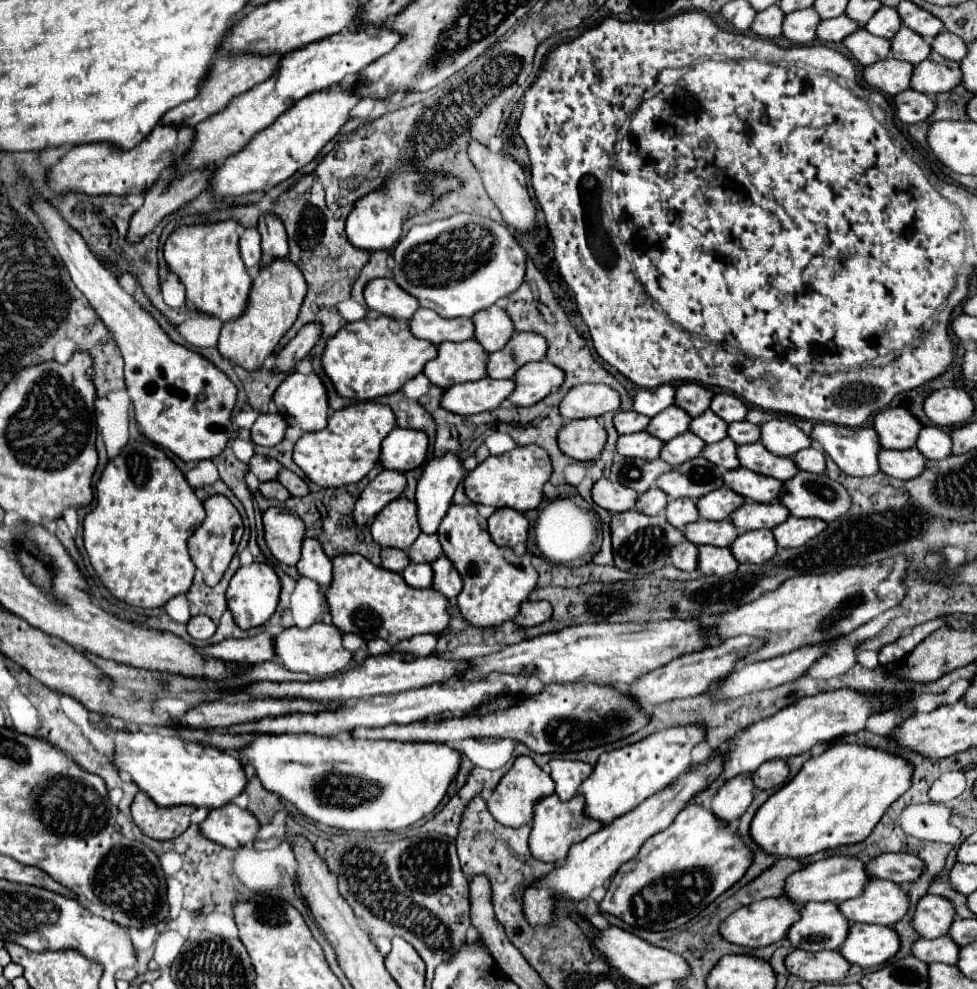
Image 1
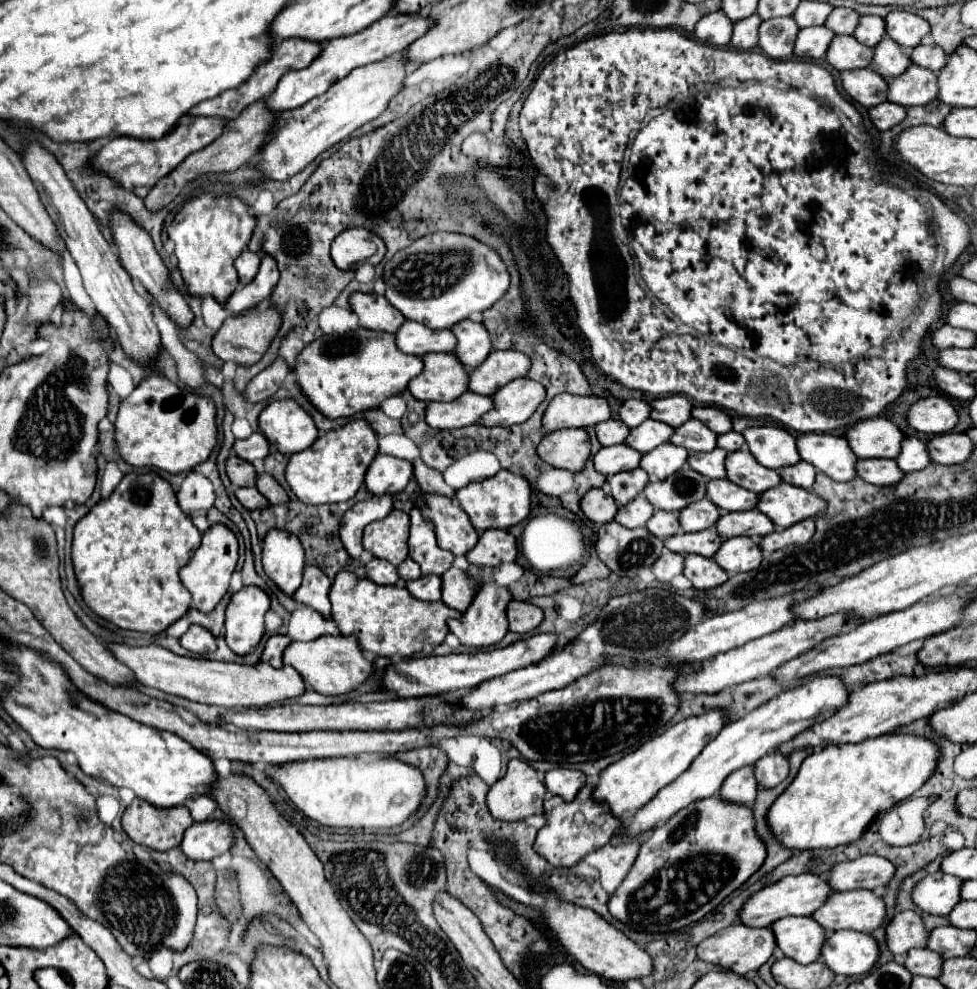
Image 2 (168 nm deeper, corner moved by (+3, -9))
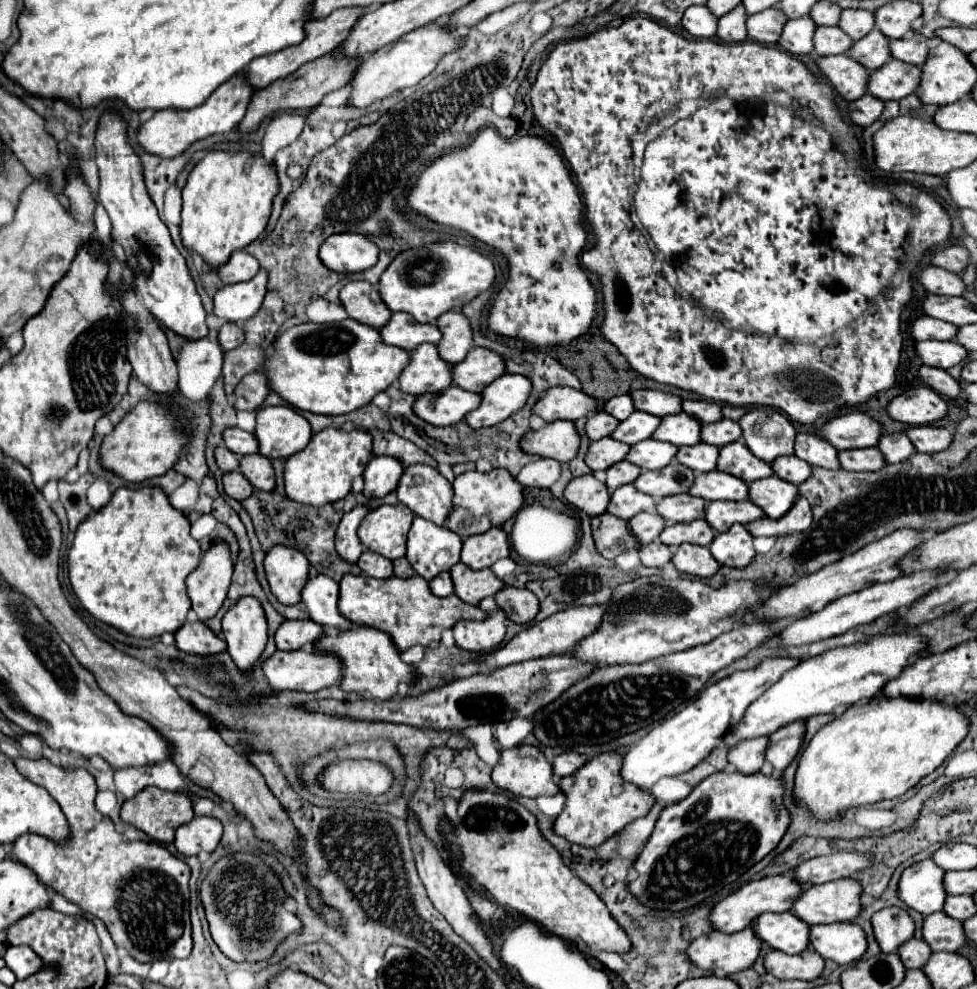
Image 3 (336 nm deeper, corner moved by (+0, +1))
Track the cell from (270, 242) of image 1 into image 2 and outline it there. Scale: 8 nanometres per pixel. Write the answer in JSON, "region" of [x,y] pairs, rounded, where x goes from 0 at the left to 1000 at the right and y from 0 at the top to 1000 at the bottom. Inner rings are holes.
{"region":[[[271,258],[267,262],[267,270],[265,276],[261,278],[261,282],[253,288],[249,288],[247,292],[241,292],[234,302],[230,304],[230,312],[241,321],[241,319],[249,319],[255,312],[261,312],[267,304],[275,302],[279,290],[286,284],[286,274],[284,274],[284,266],[279,264],[277,258]]]}

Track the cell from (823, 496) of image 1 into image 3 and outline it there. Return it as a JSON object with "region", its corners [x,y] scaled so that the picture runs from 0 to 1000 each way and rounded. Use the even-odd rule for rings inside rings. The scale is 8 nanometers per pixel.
{"region":[[[794,480],[770,486],[766,494],[768,494],[768,507],[780,513],[782,519],[790,525],[802,523],[819,503],[817,492],[813,488],[807,488]]]}

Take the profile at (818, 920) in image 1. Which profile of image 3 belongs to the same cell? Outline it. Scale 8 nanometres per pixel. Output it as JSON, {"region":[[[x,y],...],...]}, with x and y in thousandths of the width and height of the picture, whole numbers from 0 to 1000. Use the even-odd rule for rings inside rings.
{"region":[[[809,921],[782,923],[770,933],[770,939],[790,960],[798,960],[809,966],[821,964],[829,949],[829,935]]]}

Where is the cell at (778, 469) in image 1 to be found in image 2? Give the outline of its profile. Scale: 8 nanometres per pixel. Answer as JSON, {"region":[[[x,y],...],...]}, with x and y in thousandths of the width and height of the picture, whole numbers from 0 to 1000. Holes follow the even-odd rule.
{"region":[[[765,454],[746,458],[742,466],[742,474],[744,474],[744,484],[748,488],[758,490],[760,494],[771,498],[781,498],[799,488],[797,478],[777,470]]]}

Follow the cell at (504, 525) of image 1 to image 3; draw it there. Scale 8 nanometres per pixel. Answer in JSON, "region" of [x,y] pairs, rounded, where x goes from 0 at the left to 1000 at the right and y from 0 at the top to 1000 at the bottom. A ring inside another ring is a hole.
{"region":[[[504,533],[491,541],[483,541],[475,547],[473,553],[473,567],[481,575],[497,575],[520,561],[522,549],[514,533]]]}

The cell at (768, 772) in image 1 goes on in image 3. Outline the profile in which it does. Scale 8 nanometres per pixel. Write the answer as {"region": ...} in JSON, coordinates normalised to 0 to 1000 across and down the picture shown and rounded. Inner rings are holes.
{"region":[[[811,731],[811,735],[800,735],[786,747],[784,767],[790,771],[792,778],[802,780],[811,767],[815,765],[823,747],[823,731]]]}

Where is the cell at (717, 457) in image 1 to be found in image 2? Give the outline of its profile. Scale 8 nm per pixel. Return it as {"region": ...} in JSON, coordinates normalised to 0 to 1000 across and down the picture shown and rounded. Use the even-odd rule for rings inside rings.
{"region":[[[730,454],[726,458],[705,458],[703,468],[709,476],[718,478],[724,484],[740,484],[742,482],[742,462],[740,454]]]}

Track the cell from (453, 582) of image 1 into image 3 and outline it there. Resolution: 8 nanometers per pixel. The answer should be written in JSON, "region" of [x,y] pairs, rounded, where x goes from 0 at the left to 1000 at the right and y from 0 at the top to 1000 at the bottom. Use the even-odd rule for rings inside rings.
{"region":[[[467,569],[461,579],[465,587],[465,600],[483,612],[489,612],[495,604],[508,602],[516,594],[516,589],[502,575],[485,577],[475,573],[475,569]]]}

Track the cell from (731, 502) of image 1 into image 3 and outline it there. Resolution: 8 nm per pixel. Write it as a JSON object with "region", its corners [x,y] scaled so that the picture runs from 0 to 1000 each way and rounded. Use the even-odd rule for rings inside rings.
{"region":[[[688,501],[680,503],[678,509],[673,509],[671,517],[678,521],[684,529],[698,529],[698,527],[710,527],[719,525],[723,515],[723,507],[714,505],[710,501]]]}

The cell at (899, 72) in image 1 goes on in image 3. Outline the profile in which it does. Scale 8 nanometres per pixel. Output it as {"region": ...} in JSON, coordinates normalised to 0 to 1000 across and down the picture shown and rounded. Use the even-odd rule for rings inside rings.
{"region":[[[868,56],[837,58],[837,68],[847,84],[868,102],[876,102],[888,92],[888,70]]]}

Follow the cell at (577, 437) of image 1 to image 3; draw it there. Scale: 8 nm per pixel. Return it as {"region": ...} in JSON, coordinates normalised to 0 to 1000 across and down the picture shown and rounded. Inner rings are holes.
{"region":[[[565,426],[555,434],[536,440],[532,452],[540,458],[579,468],[585,466],[594,454],[594,438],[585,426]]]}

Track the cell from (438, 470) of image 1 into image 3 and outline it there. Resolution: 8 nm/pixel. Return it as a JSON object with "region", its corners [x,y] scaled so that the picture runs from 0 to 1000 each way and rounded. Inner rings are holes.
{"region":[[[428,521],[422,527],[416,551],[416,565],[436,587],[444,585],[450,577],[459,577],[471,567],[473,545],[467,539],[446,533]]]}

